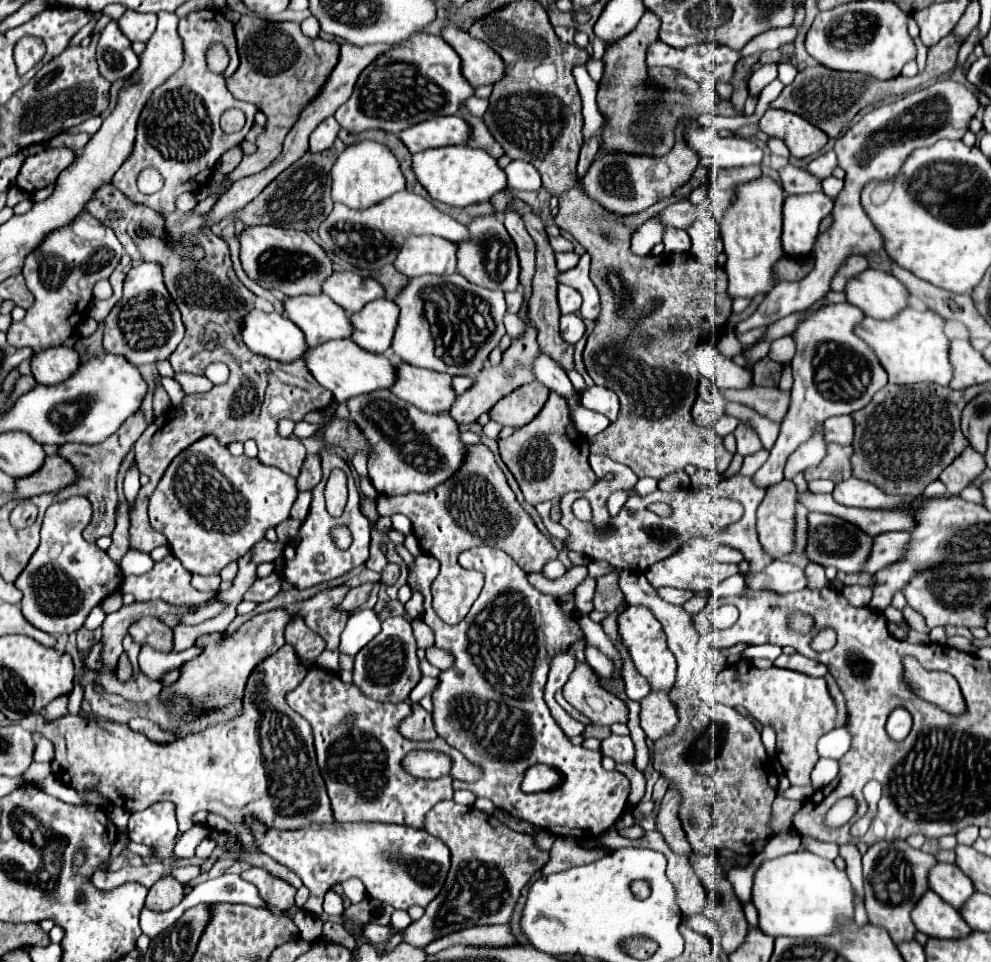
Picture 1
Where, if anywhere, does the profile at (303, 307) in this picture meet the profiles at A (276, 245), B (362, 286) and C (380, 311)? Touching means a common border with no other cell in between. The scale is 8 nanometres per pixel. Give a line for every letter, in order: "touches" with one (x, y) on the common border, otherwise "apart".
A: touches (302, 294)
B: touches (335, 302)
C: touches (350, 325)

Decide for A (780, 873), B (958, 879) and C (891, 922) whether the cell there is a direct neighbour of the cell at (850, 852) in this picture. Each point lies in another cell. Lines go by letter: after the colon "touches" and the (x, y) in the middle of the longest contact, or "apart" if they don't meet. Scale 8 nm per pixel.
A: touches (850, 881)
B: apart
C: touches (862, 877)

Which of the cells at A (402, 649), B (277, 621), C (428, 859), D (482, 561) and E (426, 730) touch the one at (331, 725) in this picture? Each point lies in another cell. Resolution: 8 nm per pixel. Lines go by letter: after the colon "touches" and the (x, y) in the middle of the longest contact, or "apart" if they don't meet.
A: touches (374, 699)
B: apart
C: touches (379, 821)
D: touches (455, 748)
E: touches (407, 737)

